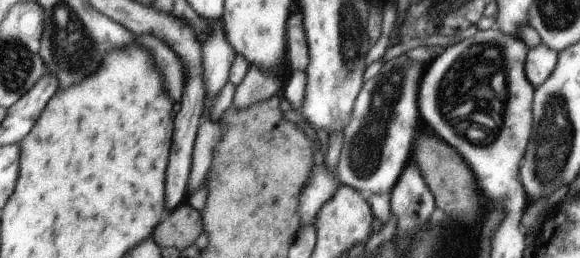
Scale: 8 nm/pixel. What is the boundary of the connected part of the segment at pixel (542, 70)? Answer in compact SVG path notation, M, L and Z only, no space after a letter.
M541 42L527 50L526 75L533 87L542 85L558 64L558 54Z

